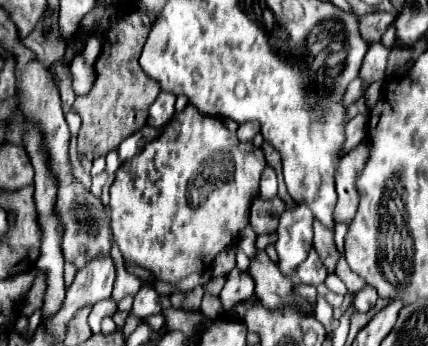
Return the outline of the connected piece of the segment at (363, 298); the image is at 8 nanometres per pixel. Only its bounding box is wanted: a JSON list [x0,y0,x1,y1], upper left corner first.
[354,286,378,312]

